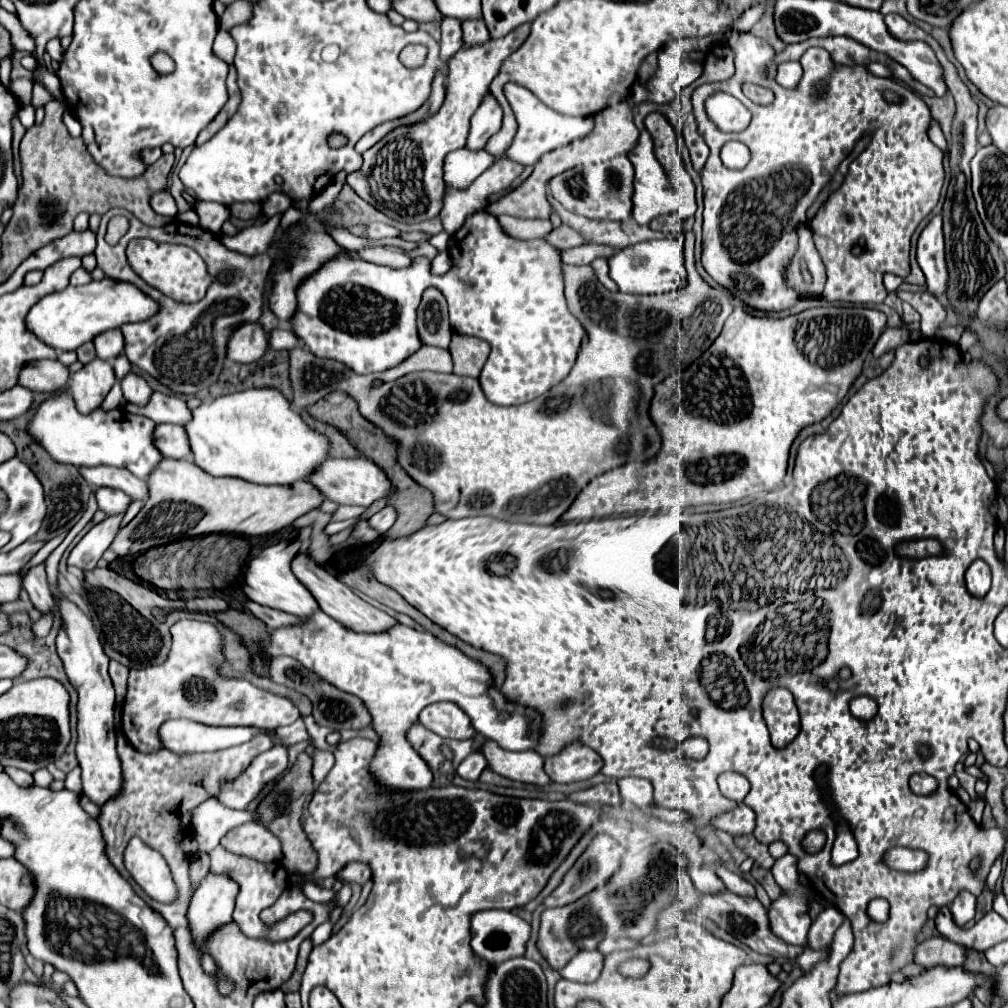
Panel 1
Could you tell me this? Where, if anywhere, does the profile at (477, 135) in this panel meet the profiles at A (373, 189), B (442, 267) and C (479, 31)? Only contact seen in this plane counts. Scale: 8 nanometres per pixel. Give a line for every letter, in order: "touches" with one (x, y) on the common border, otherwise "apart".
A: touches (472, 116)
B: apart
C: apart

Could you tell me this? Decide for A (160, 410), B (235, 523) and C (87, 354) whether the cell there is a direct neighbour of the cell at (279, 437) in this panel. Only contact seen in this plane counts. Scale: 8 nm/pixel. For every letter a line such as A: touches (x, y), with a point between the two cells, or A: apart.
A: touches (190, 420)
B: touches (245, 479)
C: apart

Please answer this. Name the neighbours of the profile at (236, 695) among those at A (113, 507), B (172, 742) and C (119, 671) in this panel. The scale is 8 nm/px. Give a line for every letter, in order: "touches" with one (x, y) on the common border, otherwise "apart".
A: apart
B: touches (207, 725)
C: touches (126, 688)

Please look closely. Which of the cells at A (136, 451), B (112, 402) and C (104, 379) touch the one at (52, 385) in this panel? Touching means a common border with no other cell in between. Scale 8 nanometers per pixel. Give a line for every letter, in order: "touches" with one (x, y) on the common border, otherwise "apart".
A: touches (58, 392)
B: apart
C: touches (69, 382)

